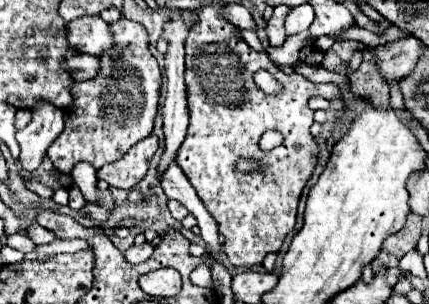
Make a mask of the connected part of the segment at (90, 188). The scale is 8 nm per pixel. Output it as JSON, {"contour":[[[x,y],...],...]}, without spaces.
{"contour":[[[79,162],[73,172],[71,178],[75,182],[75,186],[79,186],[79,190],[83,192],[85,200],[89,204],[97,204],[99,196],[97,196],[97,176],[95,176],[95,168],[87,162]]]}

